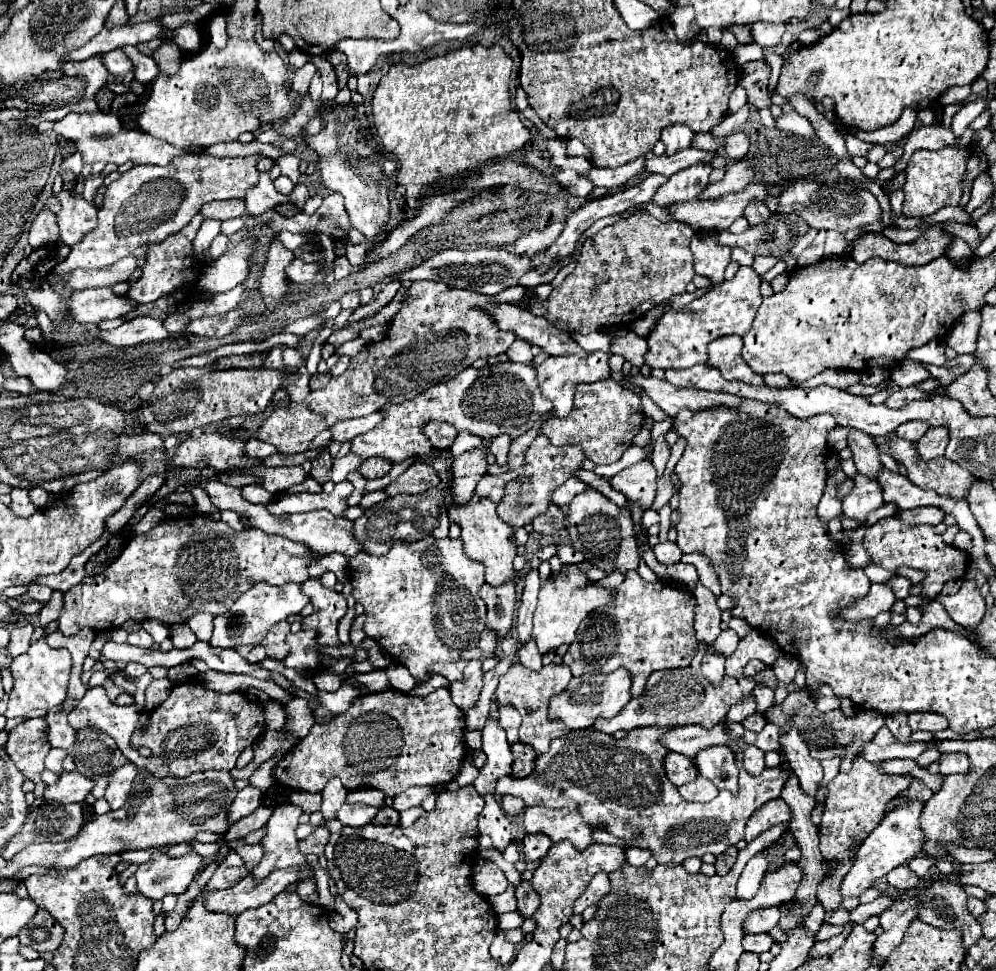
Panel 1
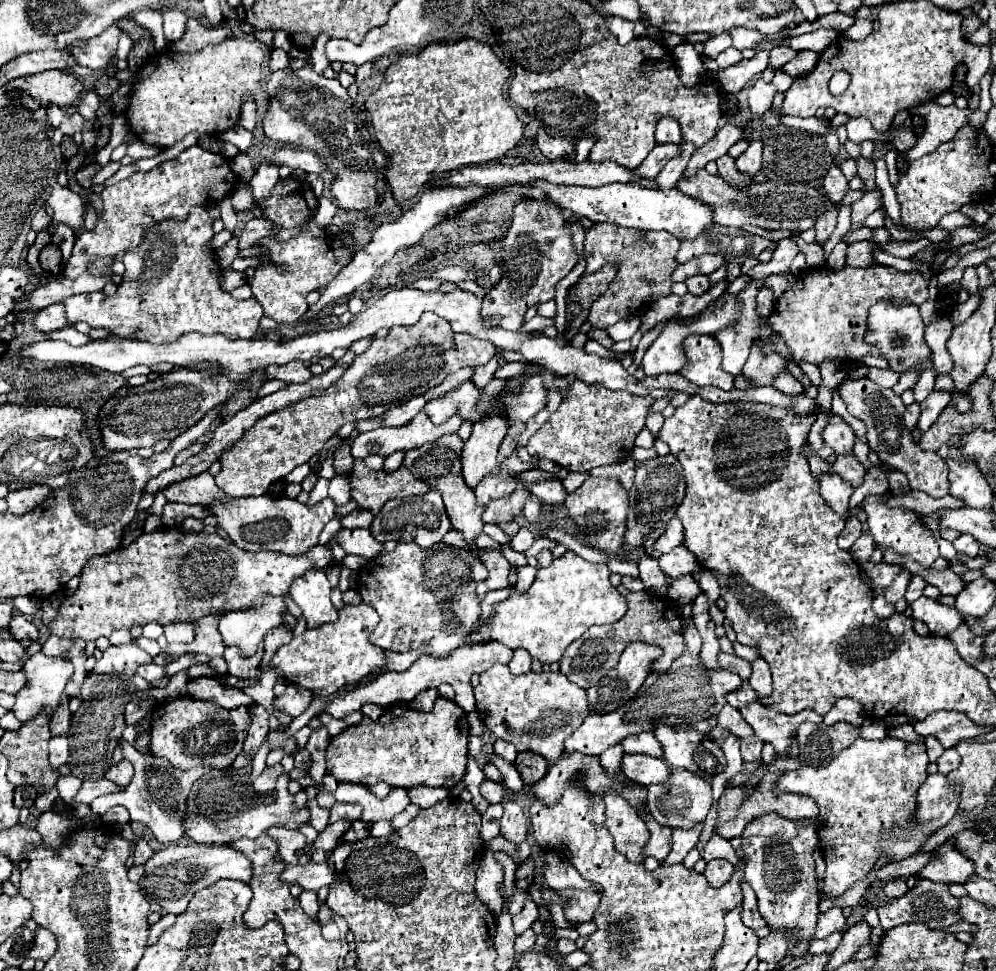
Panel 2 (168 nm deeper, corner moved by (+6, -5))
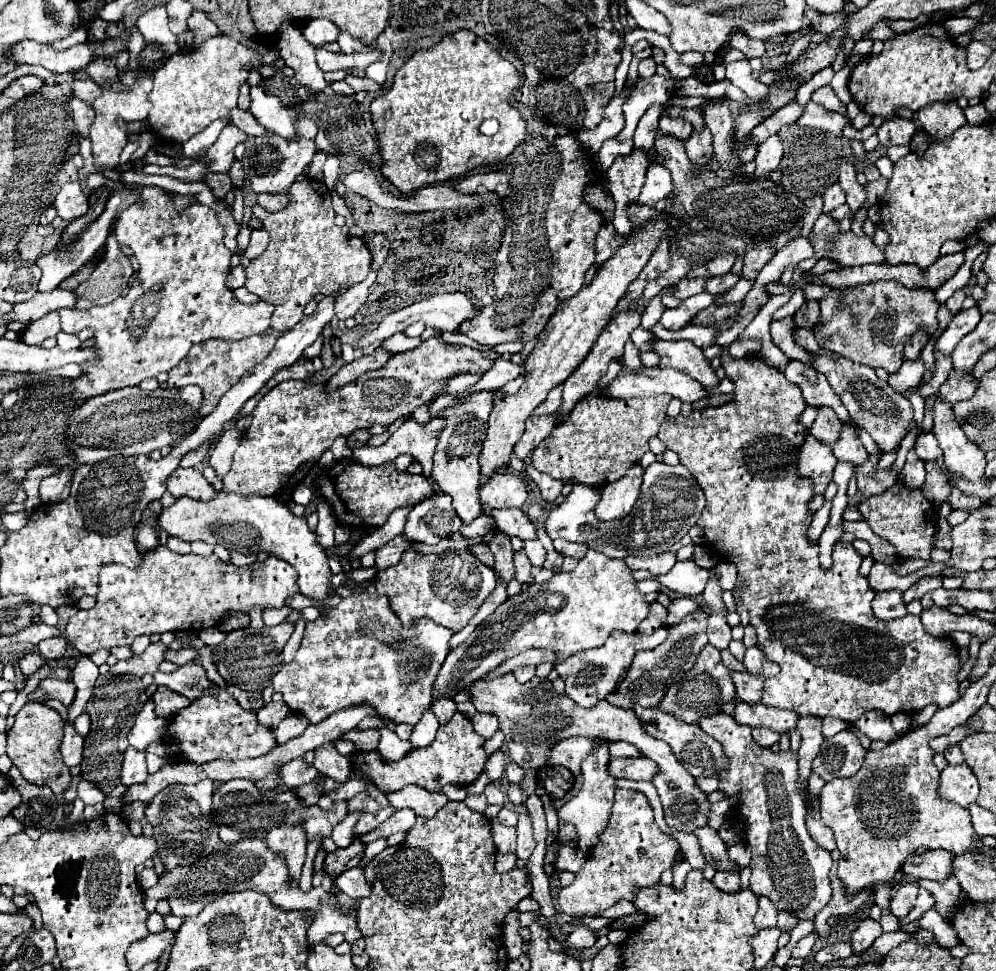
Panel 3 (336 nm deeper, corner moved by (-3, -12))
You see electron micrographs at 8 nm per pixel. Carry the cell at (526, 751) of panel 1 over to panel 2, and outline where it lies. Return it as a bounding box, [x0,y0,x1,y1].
[514,752,548,784]

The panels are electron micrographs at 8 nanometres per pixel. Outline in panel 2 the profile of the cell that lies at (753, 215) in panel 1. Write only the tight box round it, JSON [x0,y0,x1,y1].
[716,154,752,188]

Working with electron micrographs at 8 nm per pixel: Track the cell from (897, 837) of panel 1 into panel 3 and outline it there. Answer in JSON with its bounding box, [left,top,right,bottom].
[937,765,979,807]

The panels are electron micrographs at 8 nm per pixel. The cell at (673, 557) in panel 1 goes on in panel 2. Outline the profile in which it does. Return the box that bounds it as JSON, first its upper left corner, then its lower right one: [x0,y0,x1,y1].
[658,546,700,578]

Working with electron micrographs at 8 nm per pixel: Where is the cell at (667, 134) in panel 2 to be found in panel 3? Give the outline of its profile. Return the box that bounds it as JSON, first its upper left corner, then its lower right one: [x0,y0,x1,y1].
[659,115,693,141]

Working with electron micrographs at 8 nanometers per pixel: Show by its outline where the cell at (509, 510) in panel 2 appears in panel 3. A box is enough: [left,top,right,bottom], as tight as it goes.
[459,515,495,537]

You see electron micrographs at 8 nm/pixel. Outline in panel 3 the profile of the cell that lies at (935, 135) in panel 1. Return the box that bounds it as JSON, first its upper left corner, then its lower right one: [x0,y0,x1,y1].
[877,117,915,147]

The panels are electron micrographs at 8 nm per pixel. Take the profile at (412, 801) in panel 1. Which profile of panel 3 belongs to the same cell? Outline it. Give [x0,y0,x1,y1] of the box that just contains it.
[361,809,417,843]

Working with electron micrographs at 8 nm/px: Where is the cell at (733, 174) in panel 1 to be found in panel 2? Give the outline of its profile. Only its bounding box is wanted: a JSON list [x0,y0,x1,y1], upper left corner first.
[736,142,762,176]

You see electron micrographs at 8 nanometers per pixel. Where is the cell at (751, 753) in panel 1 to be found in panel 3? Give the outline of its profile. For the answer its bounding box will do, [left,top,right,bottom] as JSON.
[753,729,779,747]

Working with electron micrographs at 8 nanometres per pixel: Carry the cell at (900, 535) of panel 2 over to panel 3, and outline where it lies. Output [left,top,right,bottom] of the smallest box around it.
[857,483,935,559]

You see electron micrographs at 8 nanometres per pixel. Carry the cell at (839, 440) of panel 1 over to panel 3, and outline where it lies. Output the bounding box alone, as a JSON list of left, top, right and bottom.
[797,435,837,493]

